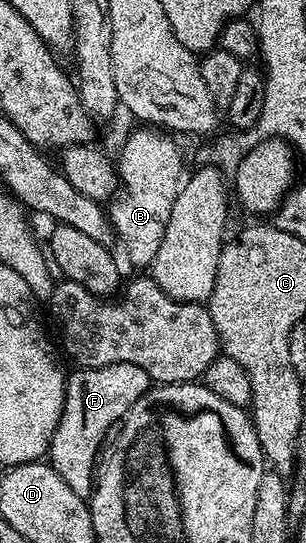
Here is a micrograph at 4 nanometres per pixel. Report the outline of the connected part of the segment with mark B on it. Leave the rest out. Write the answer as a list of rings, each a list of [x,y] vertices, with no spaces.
[[[135,127],[131,134],[123,141],[123,150],[117,157],[119,170],[119,184],[121,186],[117,196],[109,205],[109,220],[113,228],[117,245],[123,248],[127,261],[131,265],[149,267],[153,259],[157,259],[157,250],[161,247],[161,239],[165,239],[165,227],[169,227],[169,214],[173,211],[173,203],[179,194],[179,187],[184,180],[183,157],[175,146],[176,138],[160,131],[155,127]]]

